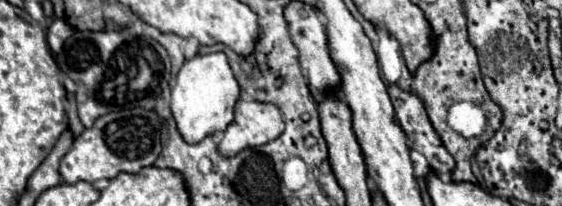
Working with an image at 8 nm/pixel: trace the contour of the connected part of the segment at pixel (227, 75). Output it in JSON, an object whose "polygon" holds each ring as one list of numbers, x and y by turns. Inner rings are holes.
{"polygon":[[225,53,195,55,185,61,177,73,177,83,171,89,171,113,177,121,177,129,187,143,199,143,203,137,225,127,233,119,233,109,239,99,239,83,227,63]]}

